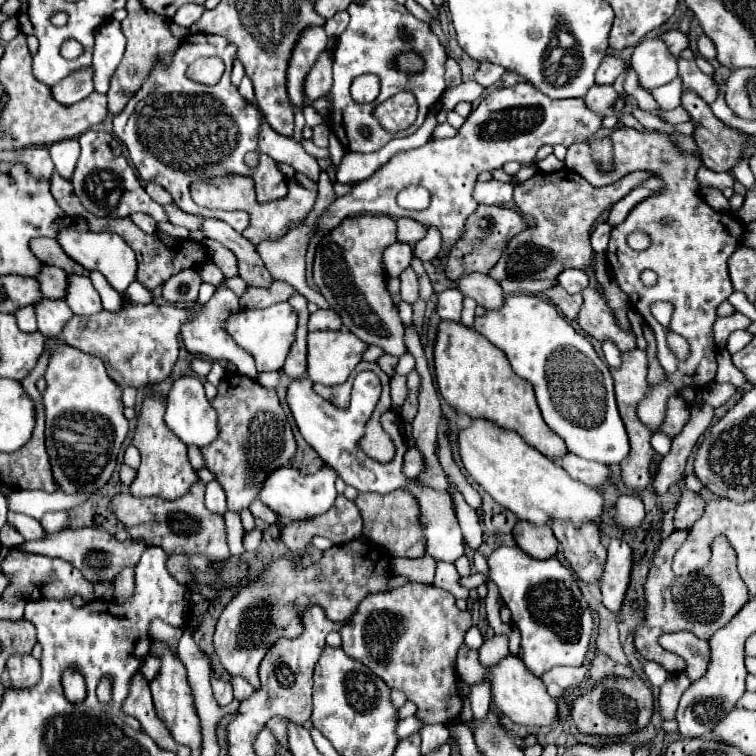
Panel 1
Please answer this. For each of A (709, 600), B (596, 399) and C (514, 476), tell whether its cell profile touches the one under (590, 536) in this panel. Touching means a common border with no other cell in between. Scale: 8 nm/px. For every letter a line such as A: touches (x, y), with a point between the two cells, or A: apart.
A: apart
B: apart
C: touches (573, 524)

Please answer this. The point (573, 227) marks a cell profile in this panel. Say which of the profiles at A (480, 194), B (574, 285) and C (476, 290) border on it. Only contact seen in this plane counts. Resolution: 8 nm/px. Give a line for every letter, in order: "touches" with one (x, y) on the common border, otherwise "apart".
A: touches (513, 191)
B: touches (568, 268)
C: touches (492, 279)

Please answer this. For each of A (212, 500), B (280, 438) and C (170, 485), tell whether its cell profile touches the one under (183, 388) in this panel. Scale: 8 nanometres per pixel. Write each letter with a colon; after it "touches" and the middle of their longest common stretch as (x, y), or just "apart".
A: apart
B: touches (217, 424)
C: touches (169, 427)

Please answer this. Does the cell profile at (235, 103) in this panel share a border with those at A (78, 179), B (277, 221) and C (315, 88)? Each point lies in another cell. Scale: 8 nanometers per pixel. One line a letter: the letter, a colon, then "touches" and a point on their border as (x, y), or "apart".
A: touches (132, 164)
B: touches (277, 199)
C: apart

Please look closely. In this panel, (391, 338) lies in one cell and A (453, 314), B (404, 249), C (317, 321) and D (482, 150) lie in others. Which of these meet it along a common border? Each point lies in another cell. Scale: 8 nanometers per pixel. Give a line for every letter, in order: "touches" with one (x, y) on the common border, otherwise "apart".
A: apart
B: touches (381, 258)
C: touches (339, 316)
D: touches (357, 215)

